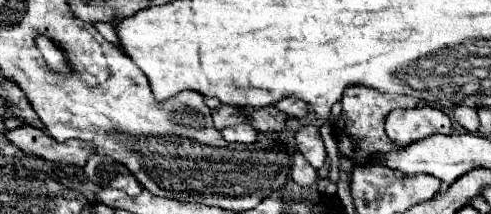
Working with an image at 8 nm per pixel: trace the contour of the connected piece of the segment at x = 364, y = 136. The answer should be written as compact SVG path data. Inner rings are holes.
M348 87L342 97L340 121L334 125L334 137L338 141L340 153L346 155L354 165L364 165L370 161L370 157L374 157L374 153L384 155L384 153L398 149L398 145L394 145L384 133L384 119L394 109L414 109L418 105L420 101L414 97L386 95L374 89L366 89L366 87Z

